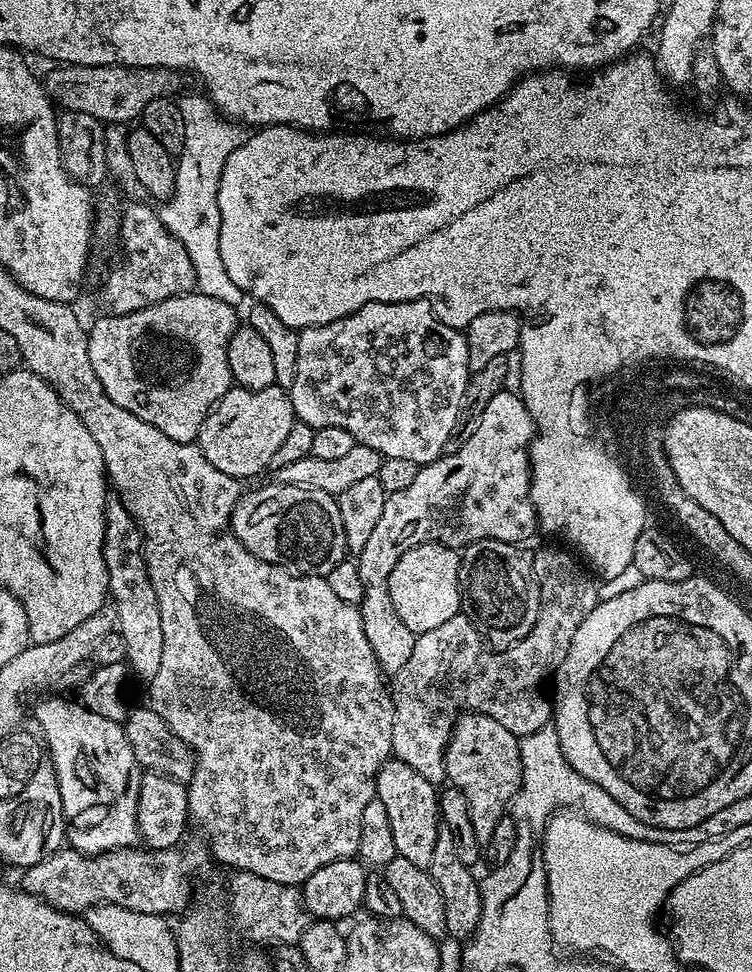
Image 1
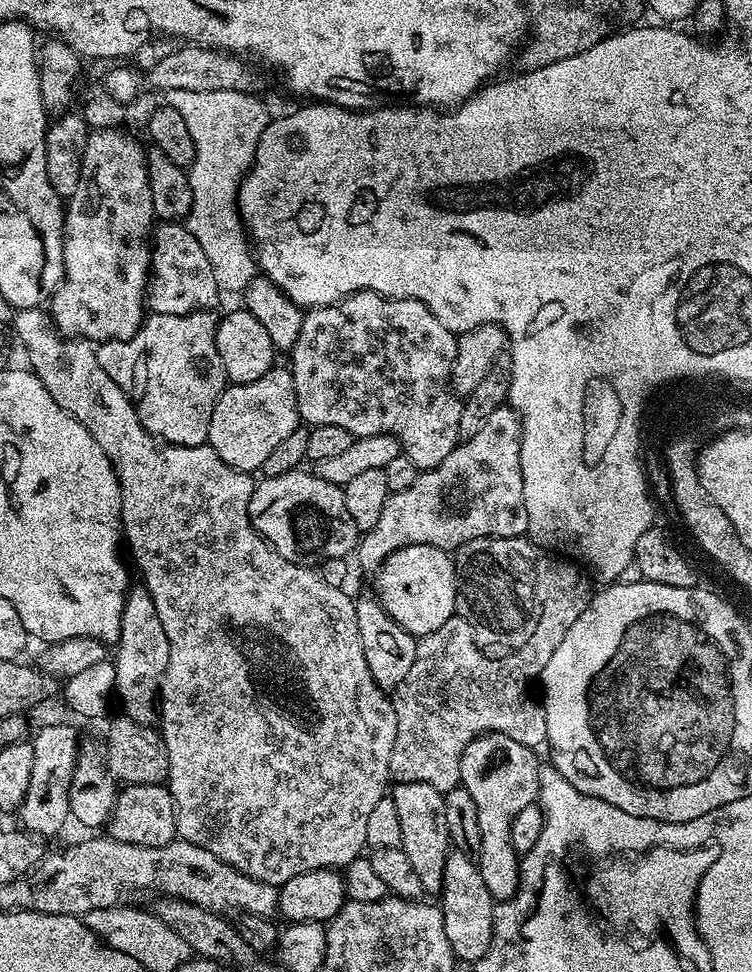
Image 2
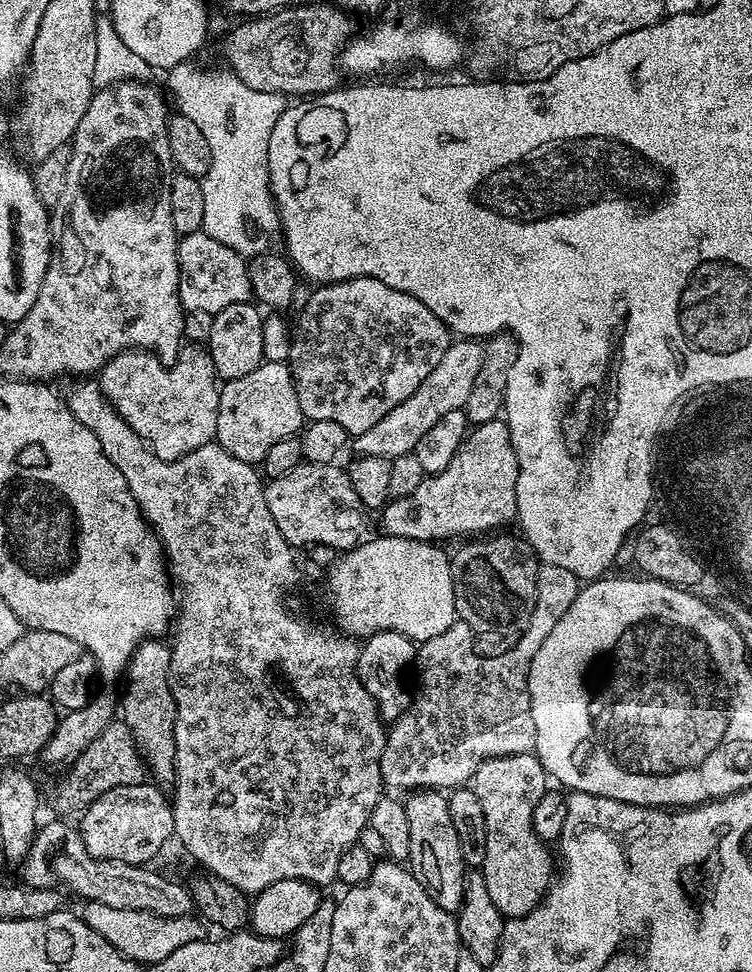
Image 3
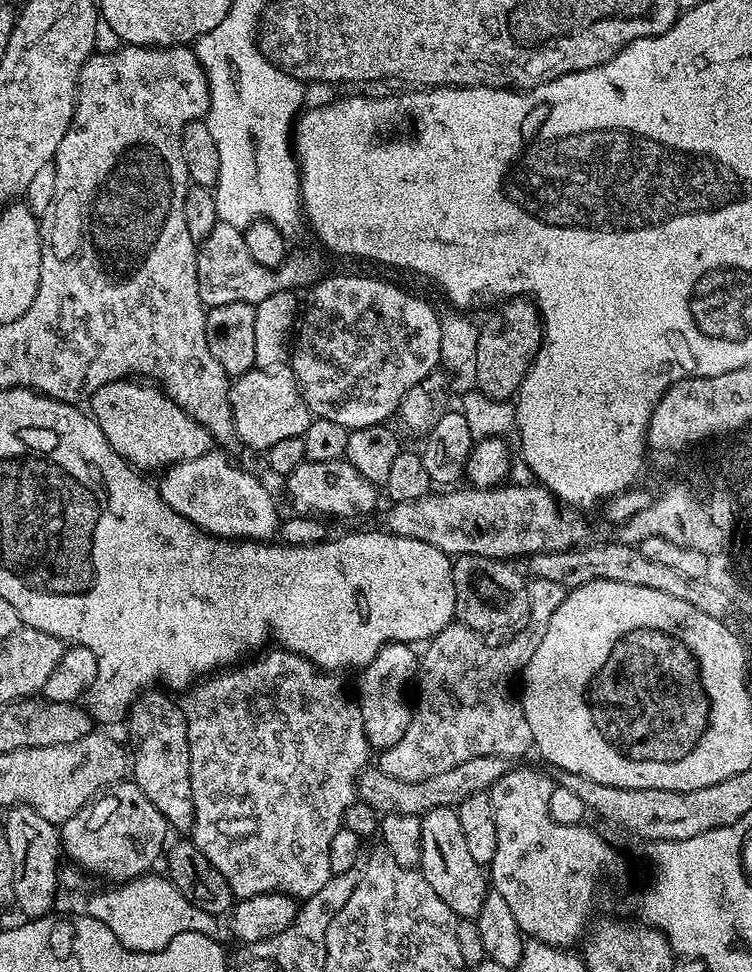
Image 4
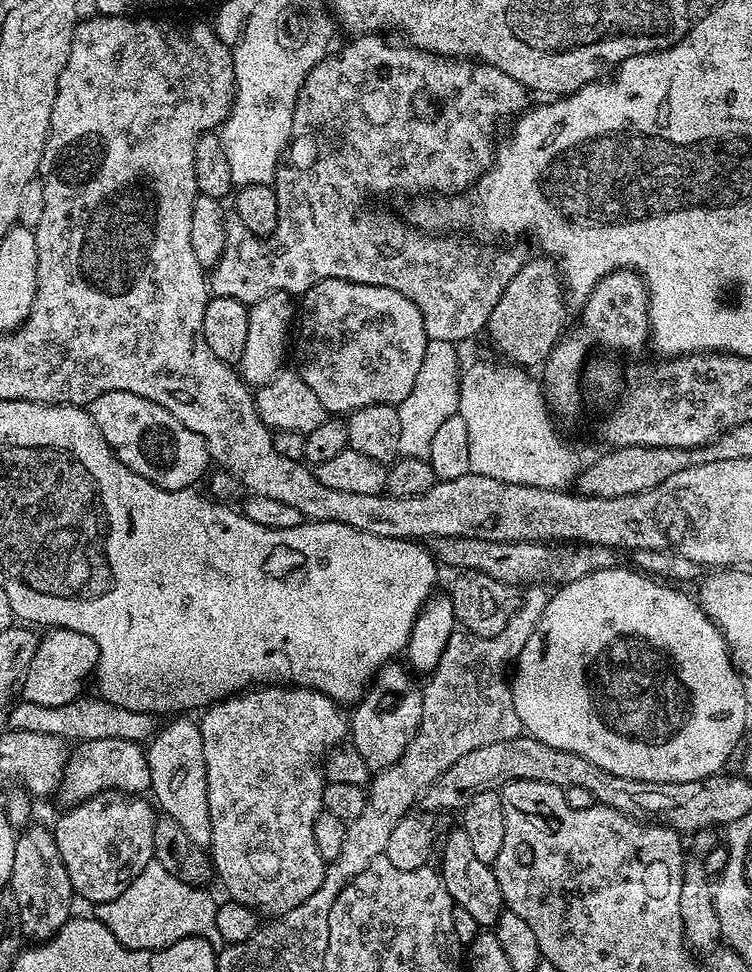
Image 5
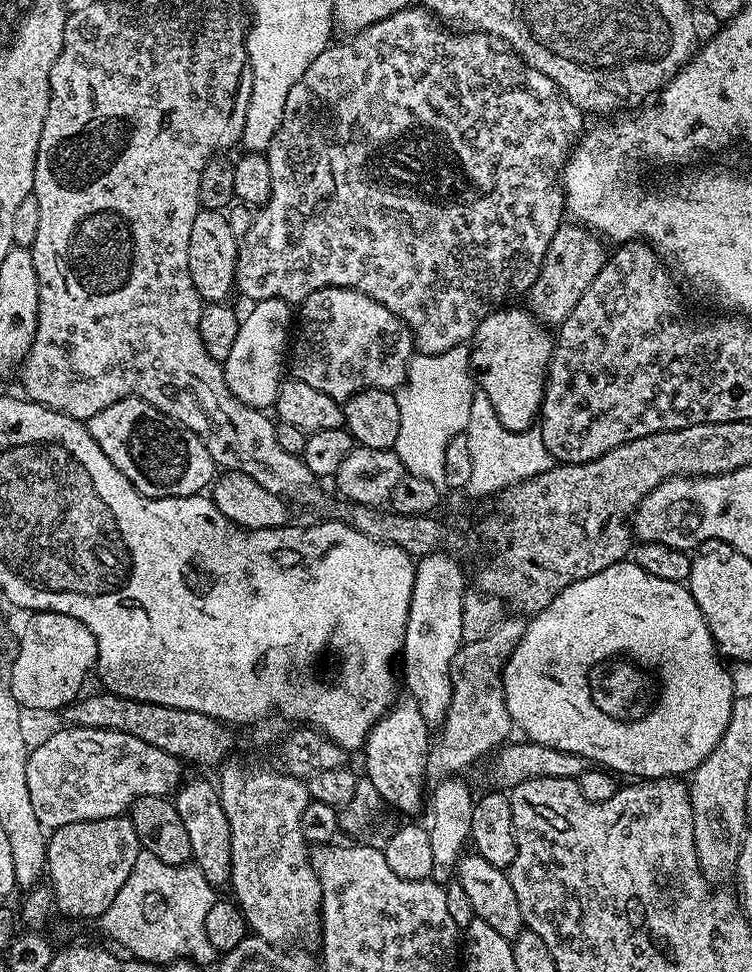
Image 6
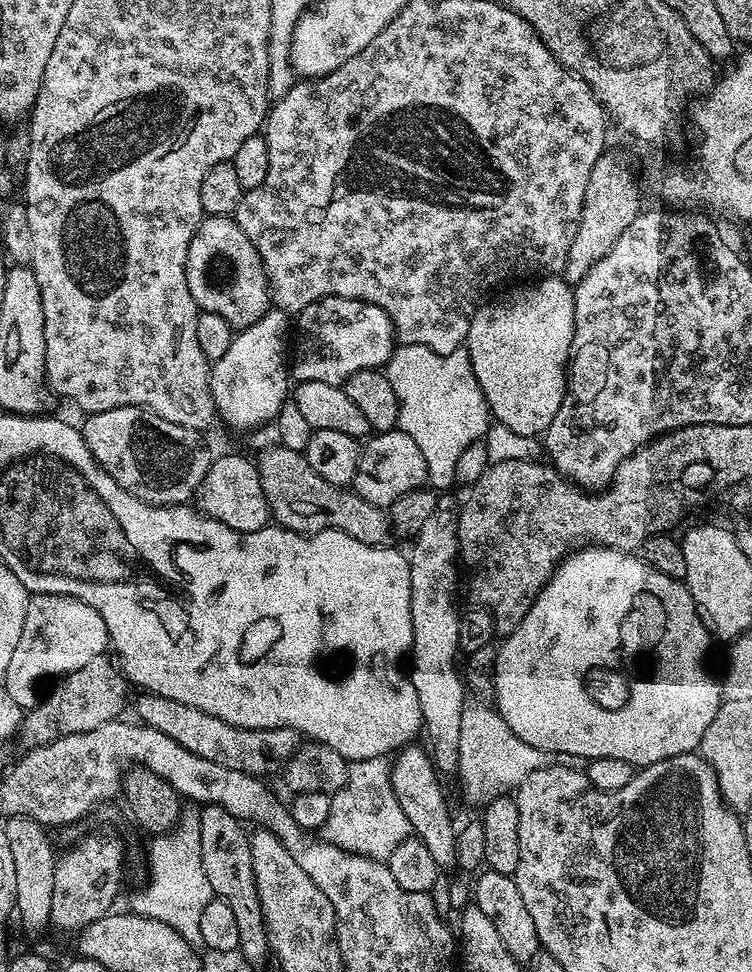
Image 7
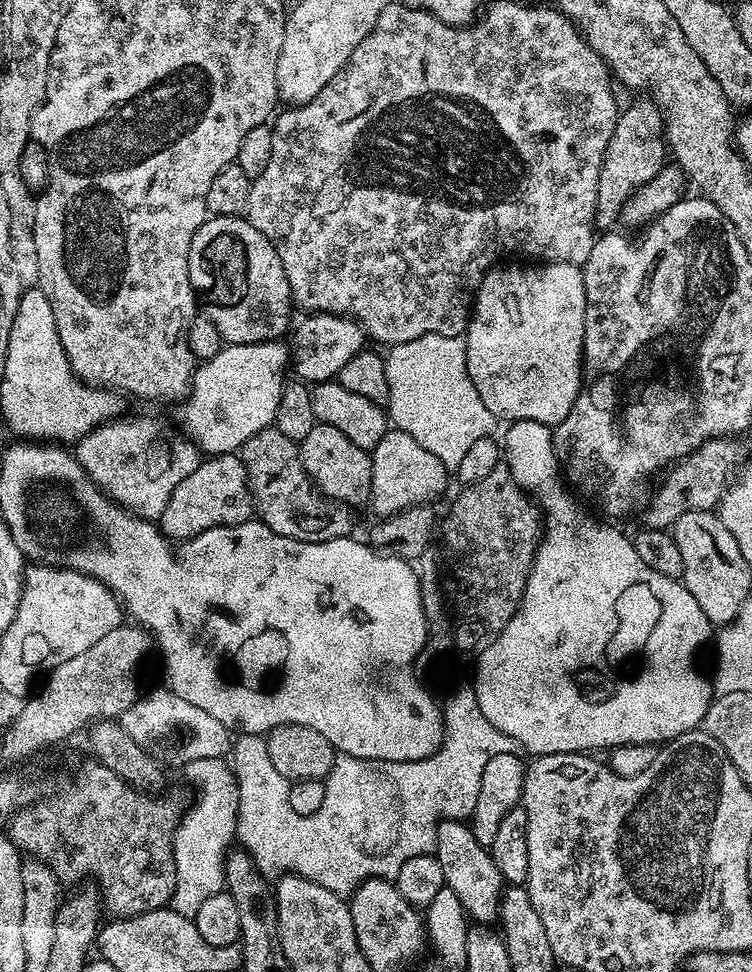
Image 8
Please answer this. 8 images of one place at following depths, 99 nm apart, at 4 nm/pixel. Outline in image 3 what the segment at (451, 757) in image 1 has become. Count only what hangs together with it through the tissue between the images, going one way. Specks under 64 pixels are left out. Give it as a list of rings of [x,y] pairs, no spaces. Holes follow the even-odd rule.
[[[533,753],[514,754],[513,756],[499,756],[498,758],[490,758],[486,762],[482,762],[482,766],[478,766],[478,770],[472,775],[471,783],[474,785],[476,793],[478,794],[478,802],[482,802],[482,814],[486,814],[486,858],[484,859],[484,866],[482,875],[486,882],[486,890],[490,890],[490,899],[493,900],[494,906],[498,906],[498,910],[506,918],[513,916],[525,916],[527,912],[532,912],[539,908],[541,900],[547,895],[549,888],[554,883],[554,872],[552,876],[552,860],[554,864],[554,856],[548,853],[549,845],[540,839],[536,832],[536,825],[533,824],[534,806],[538,806],[538,802],[544,797],[546,789],[549,787],[550,780],[544,771],[544,767],[540,765],[540,760]]]

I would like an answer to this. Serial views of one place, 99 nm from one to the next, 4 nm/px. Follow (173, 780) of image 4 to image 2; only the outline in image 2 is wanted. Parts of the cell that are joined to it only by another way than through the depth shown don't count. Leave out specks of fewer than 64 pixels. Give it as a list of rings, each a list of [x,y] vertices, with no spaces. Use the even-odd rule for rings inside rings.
[[[143,586],[129,587],[122,610],[120,637],[114,645],[114,696],[118,704],[120,700],[121,706],[124,707],[121,708],[123,715],[145,726],[157,723],[160,683],[169,662],[170,641],[166,638],[166,630],[158,618],[158,610],[154,610],[154,598]]]

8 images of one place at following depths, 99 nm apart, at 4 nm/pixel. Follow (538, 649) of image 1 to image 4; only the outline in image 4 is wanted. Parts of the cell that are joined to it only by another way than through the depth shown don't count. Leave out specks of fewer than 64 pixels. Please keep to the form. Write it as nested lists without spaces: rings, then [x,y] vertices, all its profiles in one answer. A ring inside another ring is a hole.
[[[535,578],[530,584],[532,605],[526,618],[526,626],[503,642],[486,642],[485,637],[467,628],[465,624],[453,622],[448,624],[431,640],[427,641],[425,652],[420,656],[418,688],[420,697],[414,700],[414,711],[410,726],[406,726],[406,734],[394,746],[383,749],[379,753],[378,766],[390,778],[403,780],[421,780],[434,778],[434,774],[442,774],[442,770],[450,770],[462,762],[470,762],[470,758],[483,756],[503,756],[513,758],[520,756],[527,748],[533,747],[530,722],[526,722],[523,703],[512,693],[512,683],[517,683],[525,666],[538,650],[538,642],[546,635],[546,626],[550,626],[550,618],[558,606],[562,606],[566,590],[558,586],[558,582],[546,582],[546,578]]]

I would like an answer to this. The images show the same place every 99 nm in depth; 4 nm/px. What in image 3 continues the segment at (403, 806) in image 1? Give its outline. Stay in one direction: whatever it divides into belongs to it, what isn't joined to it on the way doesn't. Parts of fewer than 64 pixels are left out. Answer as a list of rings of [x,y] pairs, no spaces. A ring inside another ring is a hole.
[[[418,790],[407,797],[404,809],[410,821],[410,854],[407,863],[418,878],[418,882],[427,888],[442,910],[459,913],[464,901],[464,882],[466,865],[462,858],[462,849],[458,847],[458,833],[454,831],[454,821],[450,818],[448,797],[440,790]]]

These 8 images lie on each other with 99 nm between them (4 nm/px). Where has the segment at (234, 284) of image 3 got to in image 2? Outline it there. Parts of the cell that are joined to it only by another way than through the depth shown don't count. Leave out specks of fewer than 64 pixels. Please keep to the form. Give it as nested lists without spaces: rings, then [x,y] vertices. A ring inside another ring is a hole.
[[[157,223],[150,237],[150,247],[152,262],[146,293],[146,308],[149,313],[190,314],[191,312],[208,310],[213,307],[211,304],[215,302],[216,296],[218,297],[218,289],[214,272],[210,266],[210,260],[206,258],[202,246],[198,246],[198,238],[194,238],[194,234],[190,234],[183,223]]]

